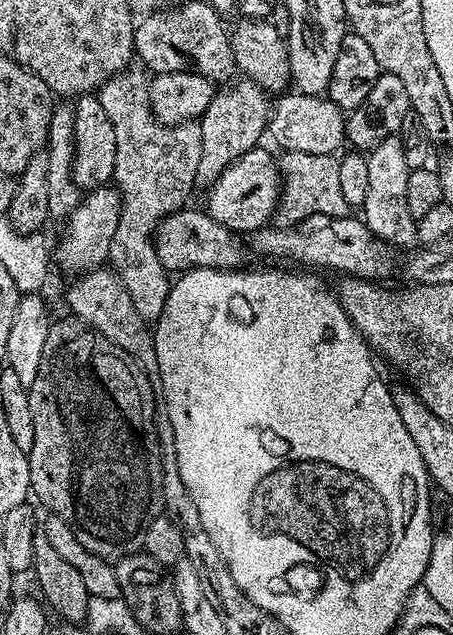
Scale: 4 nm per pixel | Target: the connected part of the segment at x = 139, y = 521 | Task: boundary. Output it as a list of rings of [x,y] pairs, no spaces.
[[[74,317],[66,318],[59,320],[56,318],[50,324],[37,377],[34,378],[31,387],[27,388],[29,413],[33,413],[33,449],[27,452],[29,473],[31,474],[30,494],[34,498],[36,495],[48,507],[46,510],[50,514],[61,517],[61,521],[65,521],[65,525],[69,525],[73,529],[73,533],[77,533],[77,541],[81,541],[81,545],[85,545],[85,549],[89,549],[89,553],[100,555],[101,558],[108,561],[118,561],[127,555],[143,551],[145,533],[149,529],[149,525],[157,516],[164,514],[163,490],[159,484],[159,480],[163,477],[163,457],[159,450],[159,438],[155,432],[157,391],[152,380],[139,368],[134,359],[128,357],[125,349],[113,345],[113,341],[109,341],[101,333],[94,331],[83,320]]]

